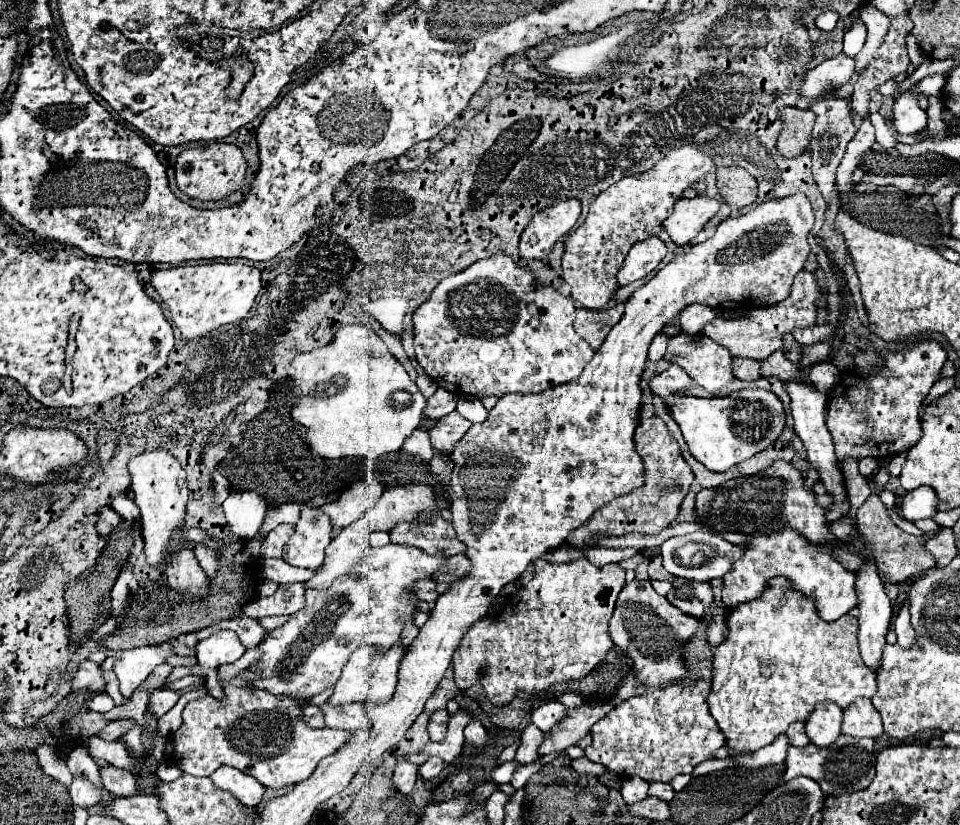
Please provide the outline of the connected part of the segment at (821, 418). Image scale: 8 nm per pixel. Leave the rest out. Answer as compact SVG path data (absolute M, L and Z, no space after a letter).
M787 379L787 381L783 381L783 385L785 385L787 395L791 397L791 415L793 415L793 421L795 421L793 429L807 447L809 463L821 475L821 481L827 487L827 493L833 495L833 501L835 503L847 501L847 491L845 491L845 485L841 483L843 473L837 471L837 459L835 459L835 451L833 451L833 441L831 441L831 435L829 435L829 431L825 427L825 401L827 401L827 395L819 393L817 389L813 389L803 379Z

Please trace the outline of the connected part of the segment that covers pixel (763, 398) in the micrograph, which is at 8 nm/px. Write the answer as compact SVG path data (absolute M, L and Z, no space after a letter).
M739 389L731 397L699 399L671 395L665 399L671 417L679 425L689 453L709 471L727 471L737 463L769 447L785 427L785 411L775 393L765 389Z

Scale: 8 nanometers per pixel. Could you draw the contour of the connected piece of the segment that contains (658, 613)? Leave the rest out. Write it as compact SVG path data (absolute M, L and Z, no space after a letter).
M633 579L619 593L609 631L615 647L625 651L633 659L633 665L637 669L637 681L651 687L661 687L687 677L681 649L693 637L699 625L699 619L683 615L681 611L677 611L677 607L669 605L665 597L657 595L649 581Z

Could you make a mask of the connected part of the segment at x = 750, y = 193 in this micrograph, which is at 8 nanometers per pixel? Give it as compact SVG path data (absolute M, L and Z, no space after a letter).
M719 167L717 169L717 189L727 205L749 207L757 199L757 181L741 167Z

